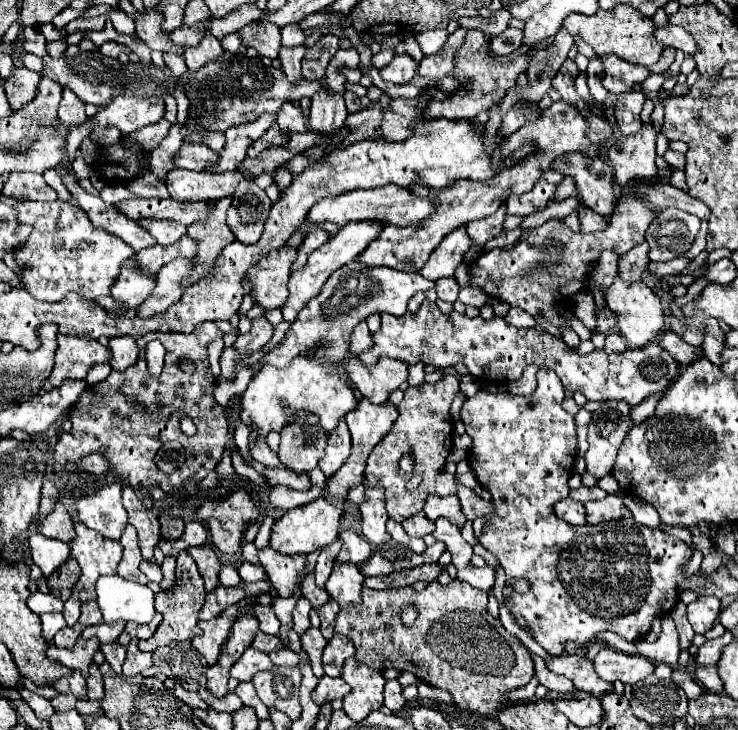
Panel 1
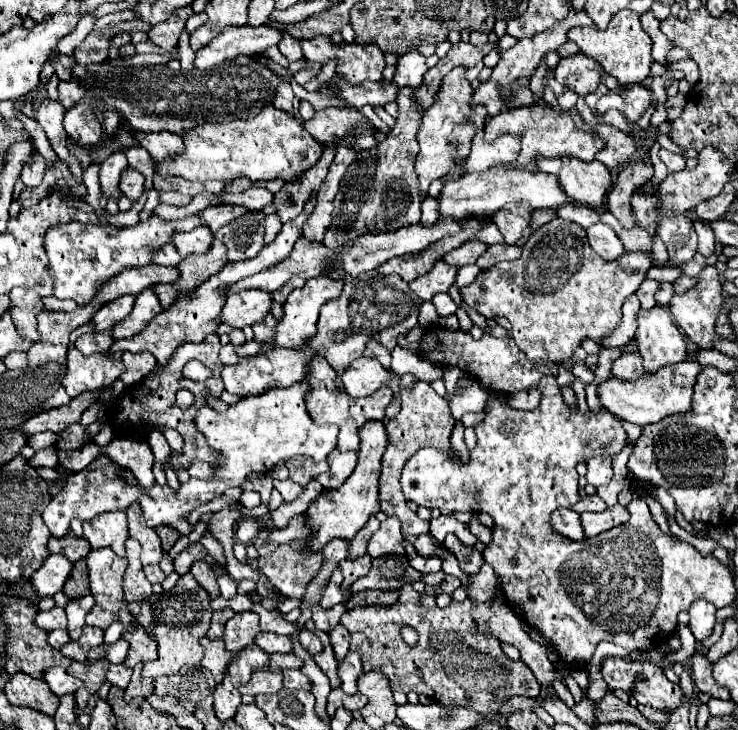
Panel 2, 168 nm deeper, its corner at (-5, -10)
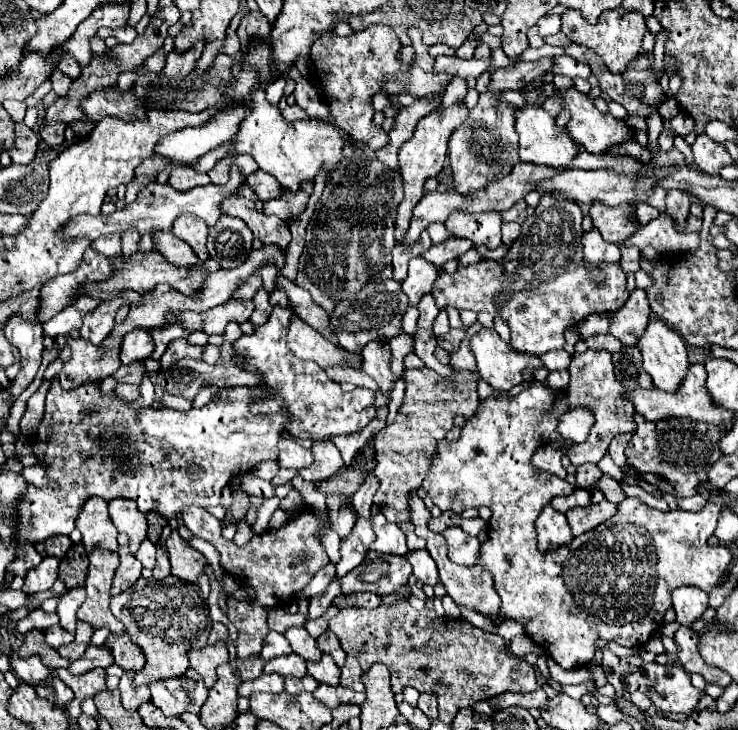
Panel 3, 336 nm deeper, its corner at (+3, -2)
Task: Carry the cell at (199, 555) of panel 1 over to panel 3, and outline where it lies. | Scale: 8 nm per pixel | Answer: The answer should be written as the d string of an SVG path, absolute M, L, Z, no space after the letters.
M174 529L170 533L170 537L166 539L166 549L170 555L170 565L172 565L170 573L182 581L196 583L198 575L204 571L206 559L196 549L186 545L186 541L180 537L178 529Z

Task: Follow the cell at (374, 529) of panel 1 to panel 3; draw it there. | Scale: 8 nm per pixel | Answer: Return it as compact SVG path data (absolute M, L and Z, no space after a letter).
M382 513L372 517L372 529L376 533L376 541L372 543L372 549L382 555L406 555L406 535L396 523L388 523Z

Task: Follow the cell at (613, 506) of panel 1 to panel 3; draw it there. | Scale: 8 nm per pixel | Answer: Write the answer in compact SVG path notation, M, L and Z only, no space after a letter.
M602 501L596 505L588 505L588 507L574 507L572 511L568 511L566 519L570 523L572 535L578 537L590 529L594 529L596 525L604 523L606 519L610 519L612 515L616 515L616 505L610 501Z

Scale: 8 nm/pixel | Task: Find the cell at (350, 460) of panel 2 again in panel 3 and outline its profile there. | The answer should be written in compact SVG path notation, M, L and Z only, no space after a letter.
M318 441L312 447L314 453L314 463L306 469L300 469L300 477L306 481L326 481L332 475L338 473L338 469L344 465L340 451L330 443L330 441Z

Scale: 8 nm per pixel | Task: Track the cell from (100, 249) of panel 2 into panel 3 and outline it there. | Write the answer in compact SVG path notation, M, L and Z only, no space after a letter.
M232 167L230 169L230 179L226 185L204 185L204 187L194 187L190 191L184 191L184 193L178 193L176 189L172 189L168 183L148 183L144 189L138 191L138 197L134 203L126 205L124 209L120 211L114 211L112 215L98 215L98 217L92 217L92 215L78 215L76 219L72 219L72 223L68 227L64 227L62 235L64 237L90 237L92 241L98 239L100 235L112 235L112 233L124 233L126 229L134 227L140 231L140 235L144 235L146 231L152 231L152 229L160 229L160 231L172 231L172 223L178 215L182 213L194 213L198 215L200 219L204 219L210 227L224 215L222 211L222 201L228 199L228 197L234 197L238 193L238 189L246 185L246 181L242 179L242 171L238 167Z

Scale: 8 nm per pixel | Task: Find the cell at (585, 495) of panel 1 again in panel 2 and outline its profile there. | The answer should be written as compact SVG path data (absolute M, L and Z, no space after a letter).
M594 495L594 497L584 497L584 499L580 499L574 507L572 507L572 511L576 511L576 513L584 513L584 511L604 511L608 505L598 497L598 495Z

